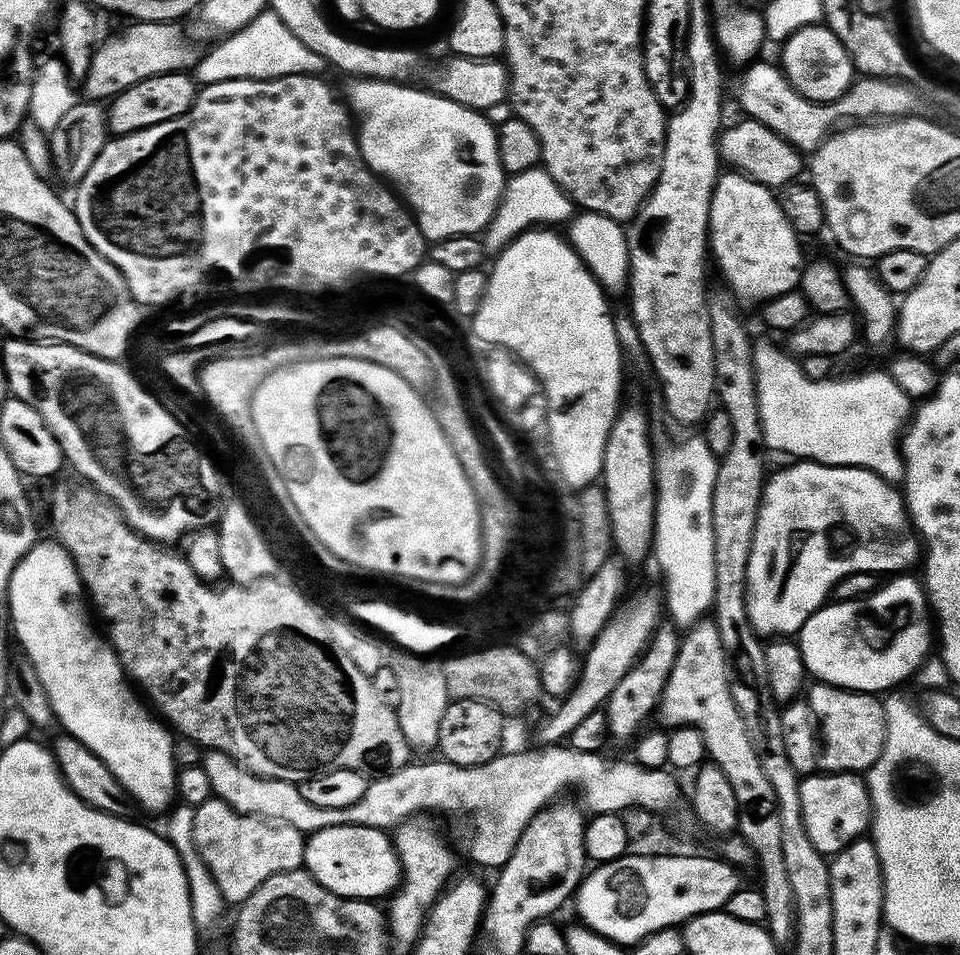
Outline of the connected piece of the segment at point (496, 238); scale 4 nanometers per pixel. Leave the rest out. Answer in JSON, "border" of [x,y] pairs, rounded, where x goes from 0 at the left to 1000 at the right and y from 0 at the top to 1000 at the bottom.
{"border":[[[559,174],[545,179],[544,182],[532,184],[526,190],[523,210],[506,240],[507,261],[515,262],[514,264],[524,263],[546,242],[559,237],[573,237],[575,232],[589,234],[599,225],[599,222],[600,217],[596,209],[573,186],[566,175]]]}

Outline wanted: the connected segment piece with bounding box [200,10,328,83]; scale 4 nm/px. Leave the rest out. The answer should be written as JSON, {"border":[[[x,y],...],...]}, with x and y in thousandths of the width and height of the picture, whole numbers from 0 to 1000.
{"border":[[[276,10],[266,18],[259,25],[252,30],[234,39],[227,50],[211,60],[208,72],[210,71],[209,82],[214,87],[225,87],[229,84],[257,83],[263,81],[269,84],[288,83],[292,80],[305,79],[332,79],[336,72],[341,72],[342,66],[333,58],[328,58],[326,53],[302,35],[301,29],[289,19],[288,14],[282,10]]]}

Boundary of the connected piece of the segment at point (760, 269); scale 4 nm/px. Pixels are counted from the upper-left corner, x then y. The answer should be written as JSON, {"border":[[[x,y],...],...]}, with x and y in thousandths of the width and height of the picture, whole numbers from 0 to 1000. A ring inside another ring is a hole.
{"border":[[[758,178],[749,185],[743,199],[742,214],[739,217],[738,245],[740,264],[746,267],[746,276],[754,288],[756,296],[771,314],[792,314],[799,316],[815,306],[823,306],[833,301],[833,289],[840,277],[840,269],[833,261],[834,248],[819,228],[809,202],[798,193],[791,193],[782,184],[771,178]]]}

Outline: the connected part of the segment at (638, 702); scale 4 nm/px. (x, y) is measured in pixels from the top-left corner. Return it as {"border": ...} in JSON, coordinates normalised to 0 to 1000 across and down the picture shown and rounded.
{"border":[[[703,657],[692,658],[679,670],[679,676],[669,692],[649,712],[639,719],[631,734],[631,753],[636,772],[652,773],[674,752],[684,745],[692,719],[705,698],[704,686],[708,683],[709,663]]]}

